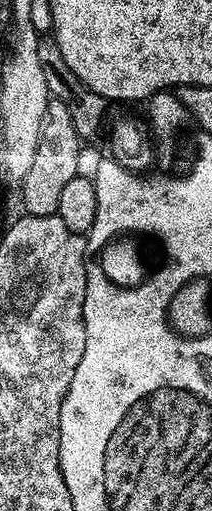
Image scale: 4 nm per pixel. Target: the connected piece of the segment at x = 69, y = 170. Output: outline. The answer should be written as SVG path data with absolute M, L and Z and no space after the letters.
M54 99L48 100L45 119L41 127L41 139L37 143L37 155L33 155L33 164L29 167L29 175L21 182L23 188L23 205L30 215L54 217L57 214L57 202L61 199L61 191L69 184L69 179L78 177L77 157L81 142L77 135L77 127L73 127L73 119L69 115L69 107Z

